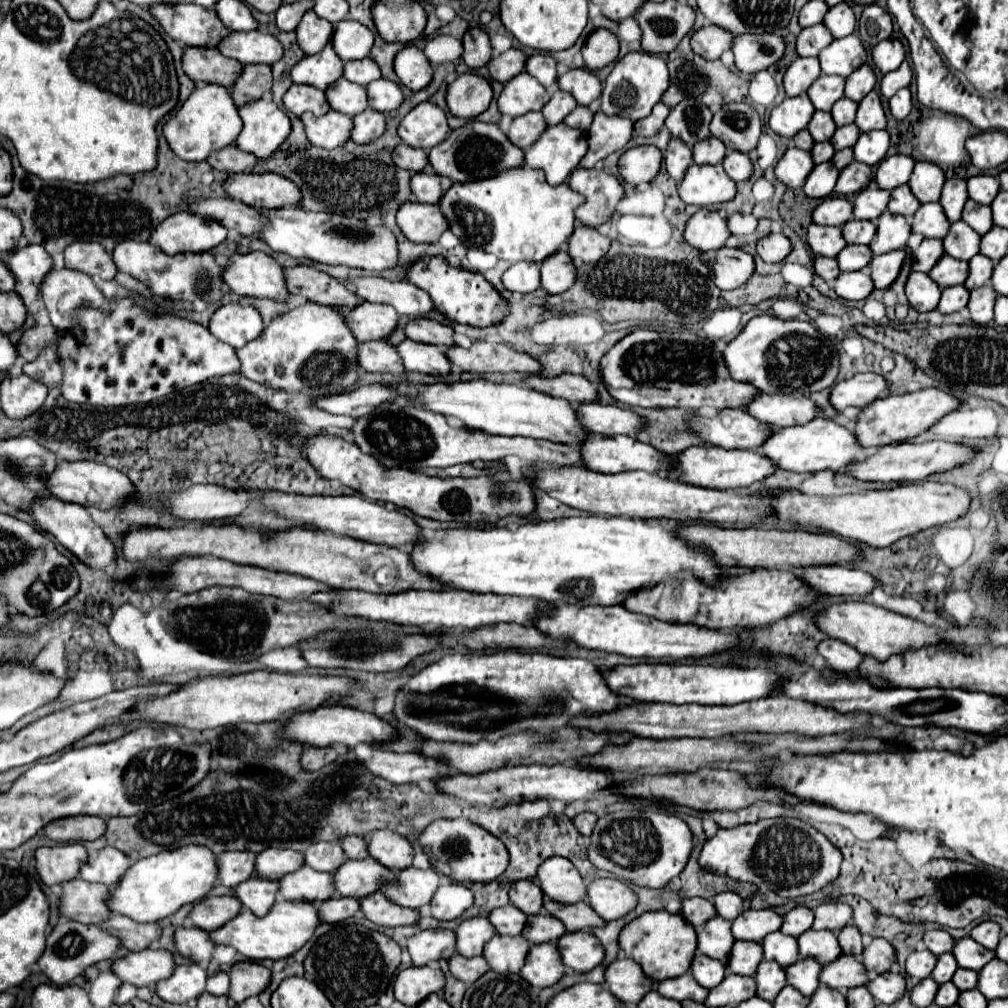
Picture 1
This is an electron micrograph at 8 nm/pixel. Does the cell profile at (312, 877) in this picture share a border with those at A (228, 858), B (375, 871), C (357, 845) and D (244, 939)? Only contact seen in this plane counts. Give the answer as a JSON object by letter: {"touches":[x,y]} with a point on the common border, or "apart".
{"A":"apart","B":{"touches":[332,885]},"C":"apart","D":{"touches":[297,900]}}

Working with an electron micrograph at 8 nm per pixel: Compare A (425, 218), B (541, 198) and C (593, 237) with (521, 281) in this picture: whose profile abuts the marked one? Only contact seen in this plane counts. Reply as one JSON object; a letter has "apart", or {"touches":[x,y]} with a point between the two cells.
{"A":"apart","B":{"touches":[528,260]},"C":"apart"}

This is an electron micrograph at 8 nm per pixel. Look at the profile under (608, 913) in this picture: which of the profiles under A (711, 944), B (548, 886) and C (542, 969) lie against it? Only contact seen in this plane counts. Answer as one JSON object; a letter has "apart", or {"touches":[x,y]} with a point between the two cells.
{"A":"apart","B":{"touches":[585,891]},"C":"apart"}

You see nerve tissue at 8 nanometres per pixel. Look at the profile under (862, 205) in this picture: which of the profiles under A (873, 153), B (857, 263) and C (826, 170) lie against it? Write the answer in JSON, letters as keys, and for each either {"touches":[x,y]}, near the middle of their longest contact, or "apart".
{"A":"apart","B":"apart","C":"apart"}

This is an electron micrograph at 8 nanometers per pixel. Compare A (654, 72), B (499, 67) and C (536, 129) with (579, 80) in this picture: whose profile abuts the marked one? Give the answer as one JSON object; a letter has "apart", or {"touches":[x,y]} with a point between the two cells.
{"A":{"touches":[601,90]},"B":"apart","C":"apart"}

